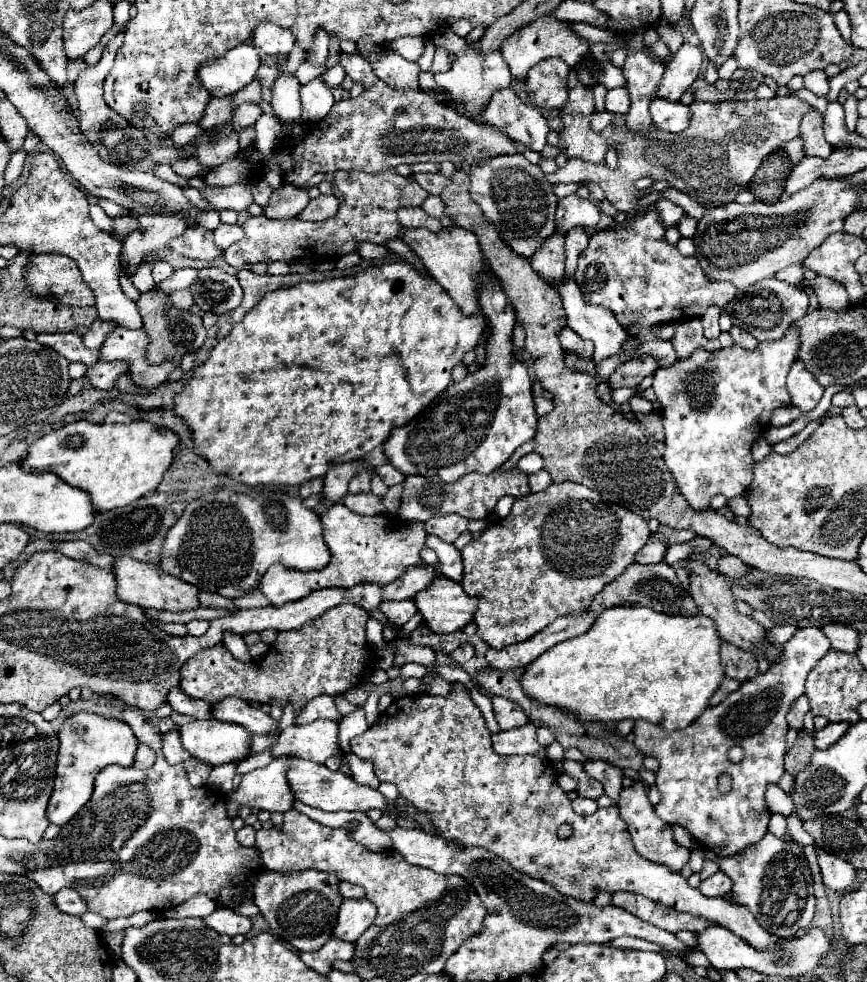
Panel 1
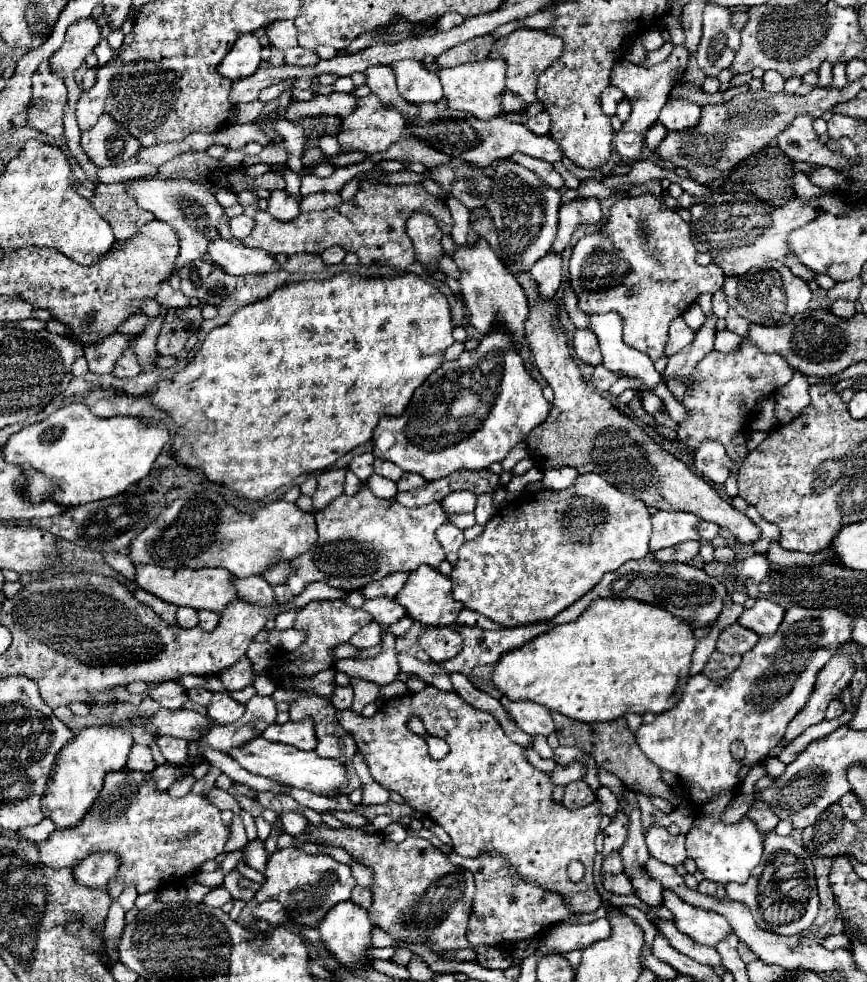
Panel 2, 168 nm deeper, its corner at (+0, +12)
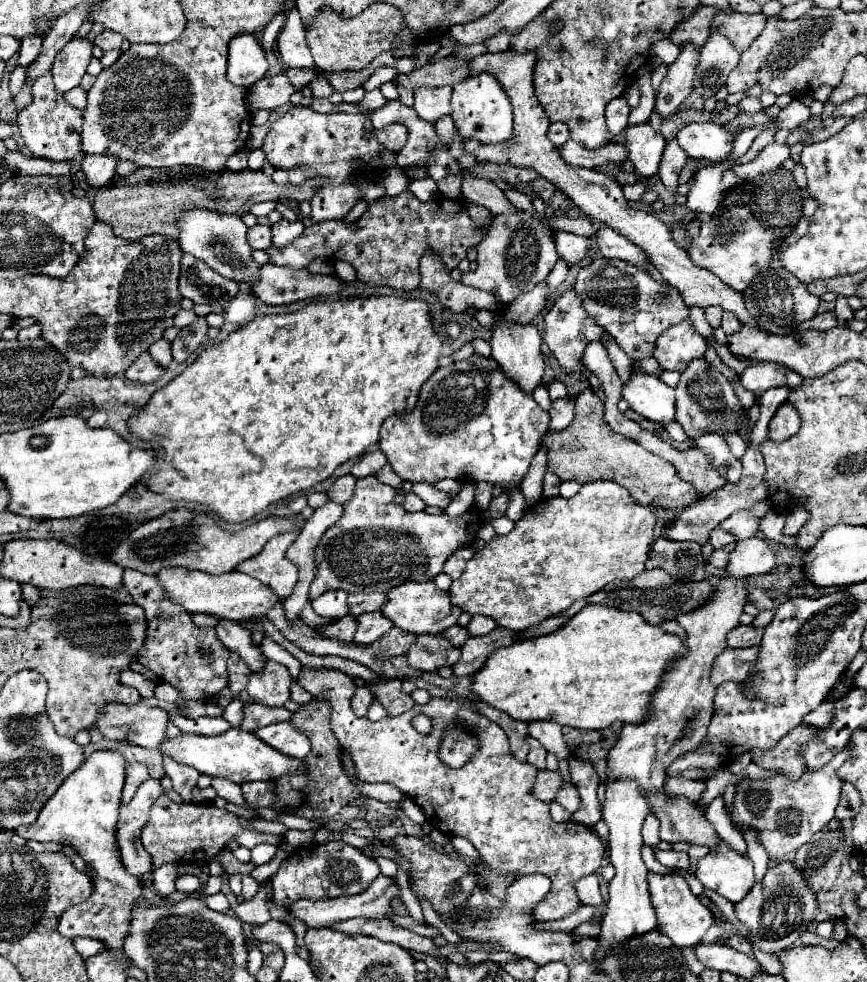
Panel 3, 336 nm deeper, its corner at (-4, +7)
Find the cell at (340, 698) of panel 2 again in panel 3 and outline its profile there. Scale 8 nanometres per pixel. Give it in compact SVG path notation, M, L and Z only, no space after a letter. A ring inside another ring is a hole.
M358 687L356 693L354 693L354 697L352 697L352 709L354 709L354 713L358 717L366 717L368 707L370 707L372 701L374 701L372 691L368 687Z

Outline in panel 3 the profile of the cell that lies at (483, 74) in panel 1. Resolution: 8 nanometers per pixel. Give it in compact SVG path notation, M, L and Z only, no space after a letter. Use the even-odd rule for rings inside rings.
M482 73L478 77L468 77L452 87L452 119L458 133L464 139L476 139L482 145L510 143L514 139L514 121L512 121L512 105L506 97L504 89L490 77Z

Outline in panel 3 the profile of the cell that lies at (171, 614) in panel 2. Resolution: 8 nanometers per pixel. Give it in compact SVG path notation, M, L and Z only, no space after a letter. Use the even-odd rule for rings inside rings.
M126 569L124 587L132 595L134 603L144 609L146 615L146 641L138 653L138 661L158 679L176 687L188 699L206 699L220 693L228 685L226 659L230 651L218 641L216 631L196 627L190 613L168 599L156 575ZM202 653L210 653L212 663L208 663Z

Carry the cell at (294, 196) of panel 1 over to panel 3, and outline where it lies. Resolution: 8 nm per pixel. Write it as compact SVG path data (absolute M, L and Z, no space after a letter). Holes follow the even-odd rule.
M282 219L282 221L278 221L276 225L272 225L272 245L274 247L286 247L286 245L290 245L294 239L298 239L300 235L302 235L302 231L304 231L304 225L302 225L302 221L286 221L286 219Z

